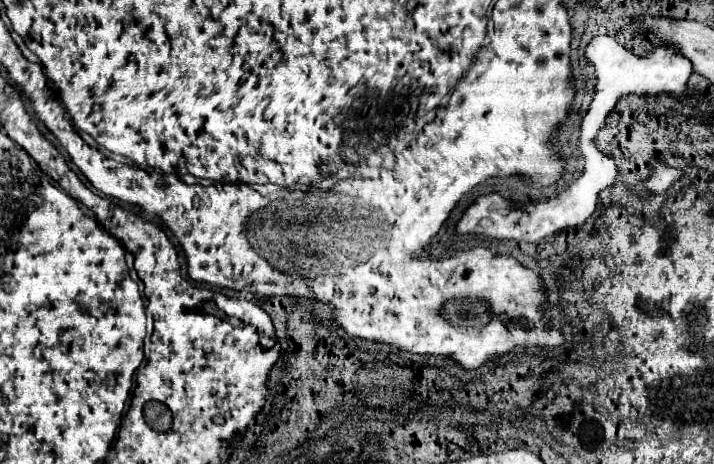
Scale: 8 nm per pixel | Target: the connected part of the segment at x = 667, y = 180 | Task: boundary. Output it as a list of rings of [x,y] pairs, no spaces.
[[[654,161],[652,165],[654,165],[654,173],[652,173],[652,177],[650,177],[644,185],[638,185],[638,187],[636,187],[638,191],[662,193],[662,191],[666,191],[666,189],[680,177],[680,171],[678,171],[678,169],[666,167],[666,165],[660,163],[660,161]]]

